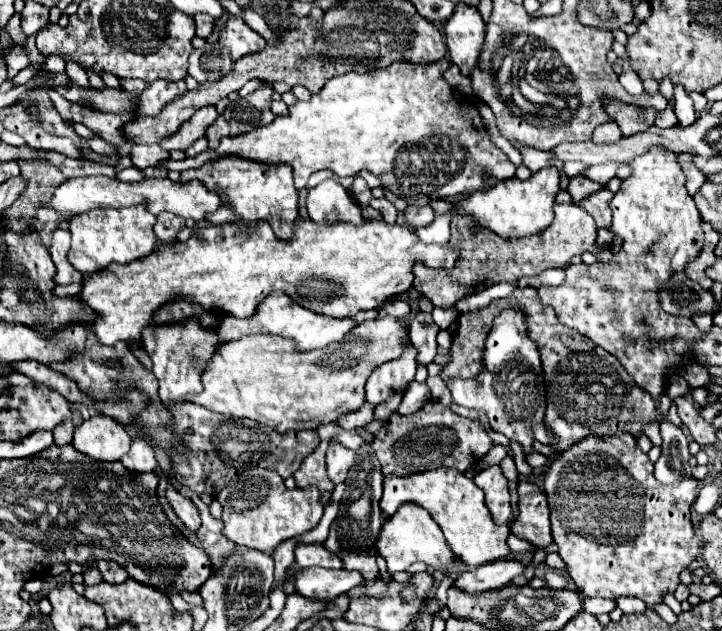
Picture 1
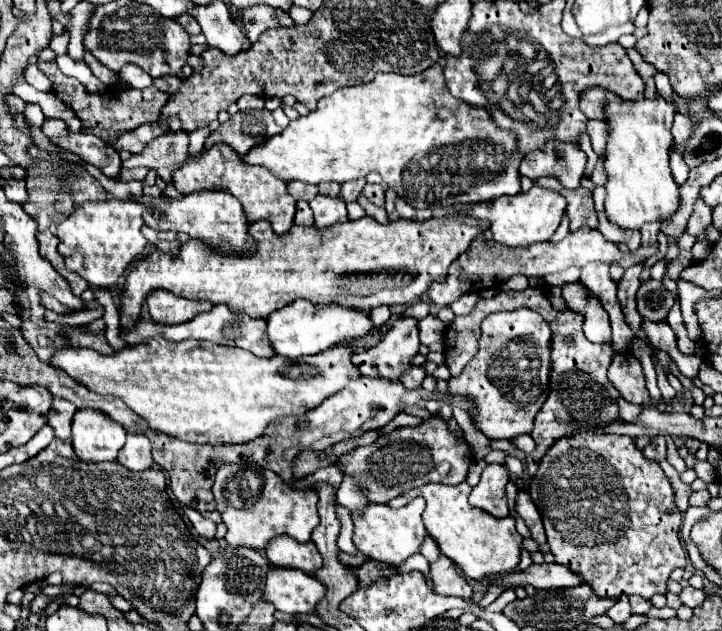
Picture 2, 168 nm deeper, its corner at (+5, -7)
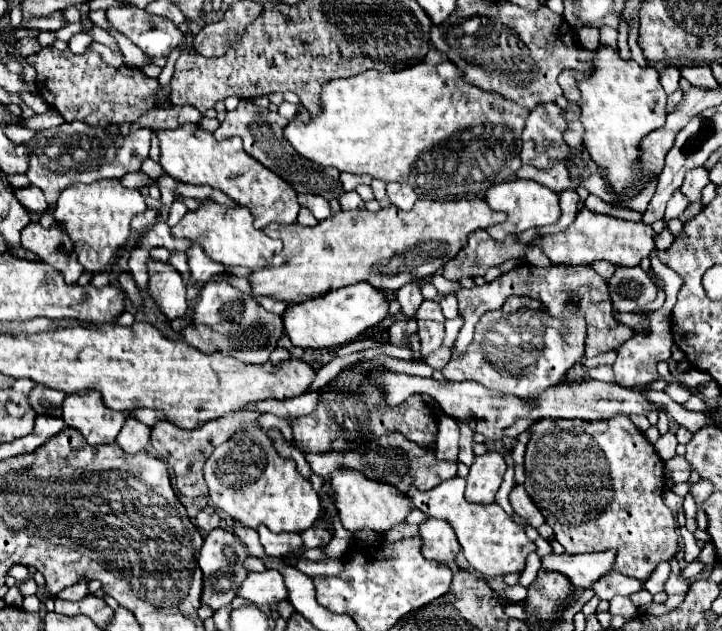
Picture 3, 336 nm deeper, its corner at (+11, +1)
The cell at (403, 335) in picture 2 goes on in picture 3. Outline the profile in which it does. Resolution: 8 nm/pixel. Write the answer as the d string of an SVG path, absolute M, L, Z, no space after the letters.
M407 283L405 287L401 287L395 293L397 301L401 303L401 311L403 315L415 315L415 311L419 309L419 305L423 303L423 295L421 295L421 287L417 283Z

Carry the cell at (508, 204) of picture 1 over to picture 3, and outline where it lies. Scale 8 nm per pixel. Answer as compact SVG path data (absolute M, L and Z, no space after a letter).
M515 179L515 181L509 181L509 183L501 183L501 185L495 185L487 191L487 197L485 201L489 203L491 209L495 211L503 211L507 213L507 219L495 227L489 227L489 235L495 239L495 241L501 241L505 239L507 235L517 235L525 229L531 229L531 227L541 227L541 225L551 225L559 219L561 215L561 209L559 209L559 195L535 181L527 181L527 179Z

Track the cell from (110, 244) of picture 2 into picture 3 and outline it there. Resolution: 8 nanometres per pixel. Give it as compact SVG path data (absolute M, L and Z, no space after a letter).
M103 179L91 185L71 183L67 185L57 201L53 217L61 223L61 227L71 235L75 251L79 255L79 263L89 273L99 273L107 267L115 251L127 241L131 231L131 219L137 213L143 213L147 203L139 189L129 189L121 185L119 179Z

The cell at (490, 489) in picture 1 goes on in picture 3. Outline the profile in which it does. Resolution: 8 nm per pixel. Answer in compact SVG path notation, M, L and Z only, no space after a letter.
M491 451L481 457L475 457L467 475L465 499L473 503L493 503L495 493L503 481L503 473L505 459L501 453Z

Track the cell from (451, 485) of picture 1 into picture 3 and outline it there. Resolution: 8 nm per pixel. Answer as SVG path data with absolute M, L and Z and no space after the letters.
M453 477L429 491L419 491L411 487L407 495L413 499L413 505L425 515L445 519L453 527L465 559L477 573L483 573L485 579L523 571L527 555L531 551L537 551L537 545L525 535L525 527L517 525L513 517L509 517L497 503L489 503L487 507L481 503L469 503L463 497L463 491L465 479Z

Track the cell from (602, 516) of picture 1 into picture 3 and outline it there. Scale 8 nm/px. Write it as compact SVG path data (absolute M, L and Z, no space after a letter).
M615 415L613 419L603 419L603 421L583 421L583 419L539 419L533 427L529 427L529 443L525 451L525 489L533 503L543 511L545 521L553 527L555 539L565 547L567 553L593 553L593 551L607 551L607 549L617 549L617 559L615 559L615 571L637 577L641 581L649 579L649 575L655 571L655 567L665 561L673 559L679 551L679 529L673 513L665 507L663 503L663 485L665 485L665 465L661 457L655 453L653 445L645 439L645 435L631 423L627 415Z

